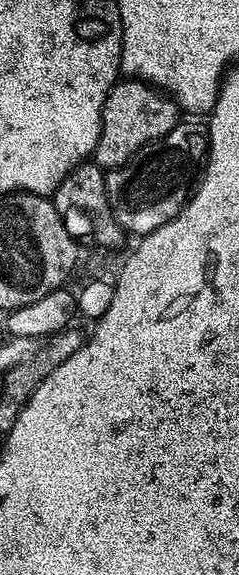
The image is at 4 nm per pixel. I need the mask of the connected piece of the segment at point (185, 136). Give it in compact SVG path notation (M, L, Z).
M180 121L165 137L143 146L124 167L110 168L106 172L107 200L124 232L142 237L173 221L193 194L208 150L208 132L195 123Z

